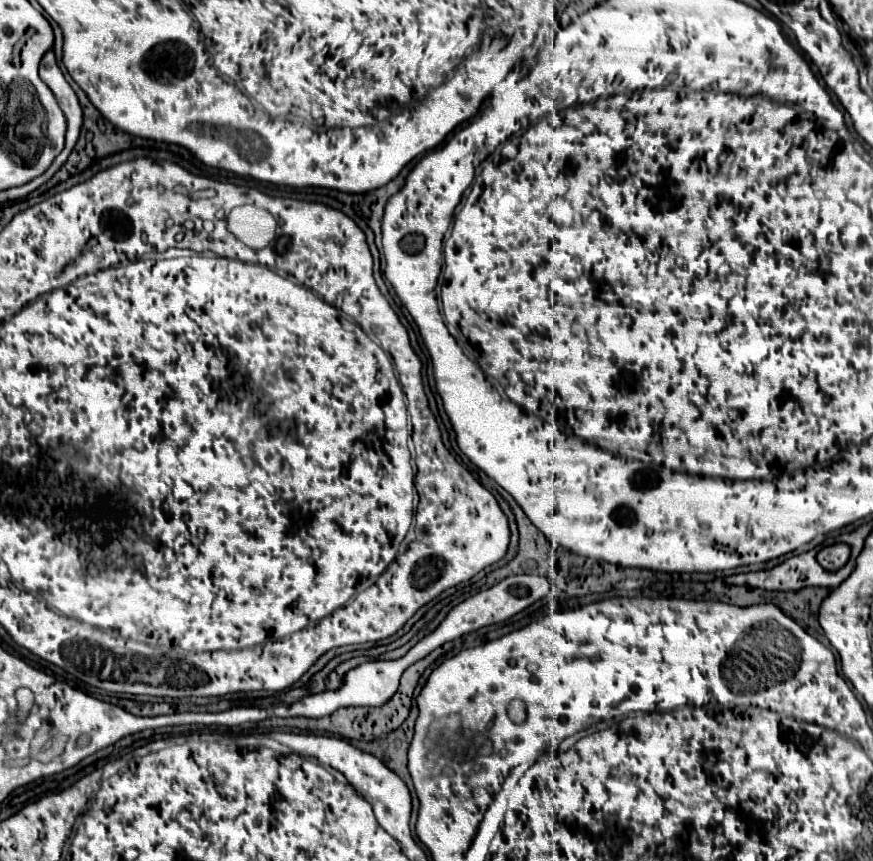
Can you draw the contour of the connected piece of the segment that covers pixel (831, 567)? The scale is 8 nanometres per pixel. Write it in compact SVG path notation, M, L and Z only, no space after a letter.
M835 543L829 547L823 547L817 553L817 561L827 571L839 571L851 557L851 547L847 543Z

